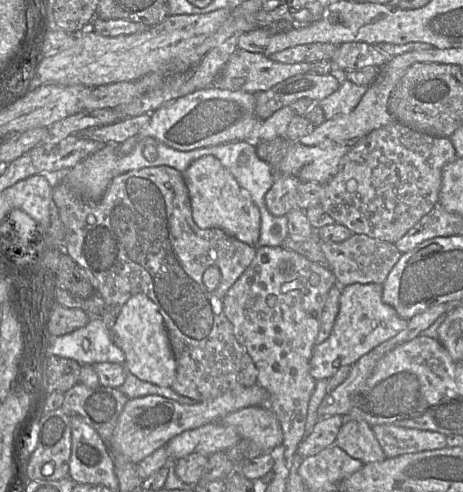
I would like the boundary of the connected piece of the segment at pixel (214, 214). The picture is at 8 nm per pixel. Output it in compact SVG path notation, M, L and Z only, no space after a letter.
M206 155L195 160L182 175L189 192L192 218L199 228L219 228L243 243L256 246L260 236L260 211L216 157Z

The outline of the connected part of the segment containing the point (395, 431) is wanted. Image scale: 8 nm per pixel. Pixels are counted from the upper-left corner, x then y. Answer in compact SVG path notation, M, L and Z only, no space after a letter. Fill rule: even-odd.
M392 424L371 427L387 458L447 447L446 435Z

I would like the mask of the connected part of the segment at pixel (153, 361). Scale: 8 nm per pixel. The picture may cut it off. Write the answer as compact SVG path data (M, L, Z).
M144 294L133 295L122 307L113 326L116 345L124 352L124 366L138 379L160 387L171 387L176 361L163 318L154 302Z

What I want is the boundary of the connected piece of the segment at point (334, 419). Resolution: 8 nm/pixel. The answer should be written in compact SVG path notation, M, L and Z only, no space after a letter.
M337 415L319 419L312 432L299 444L297 455L303 459L333 446L344 420L345 417Z

